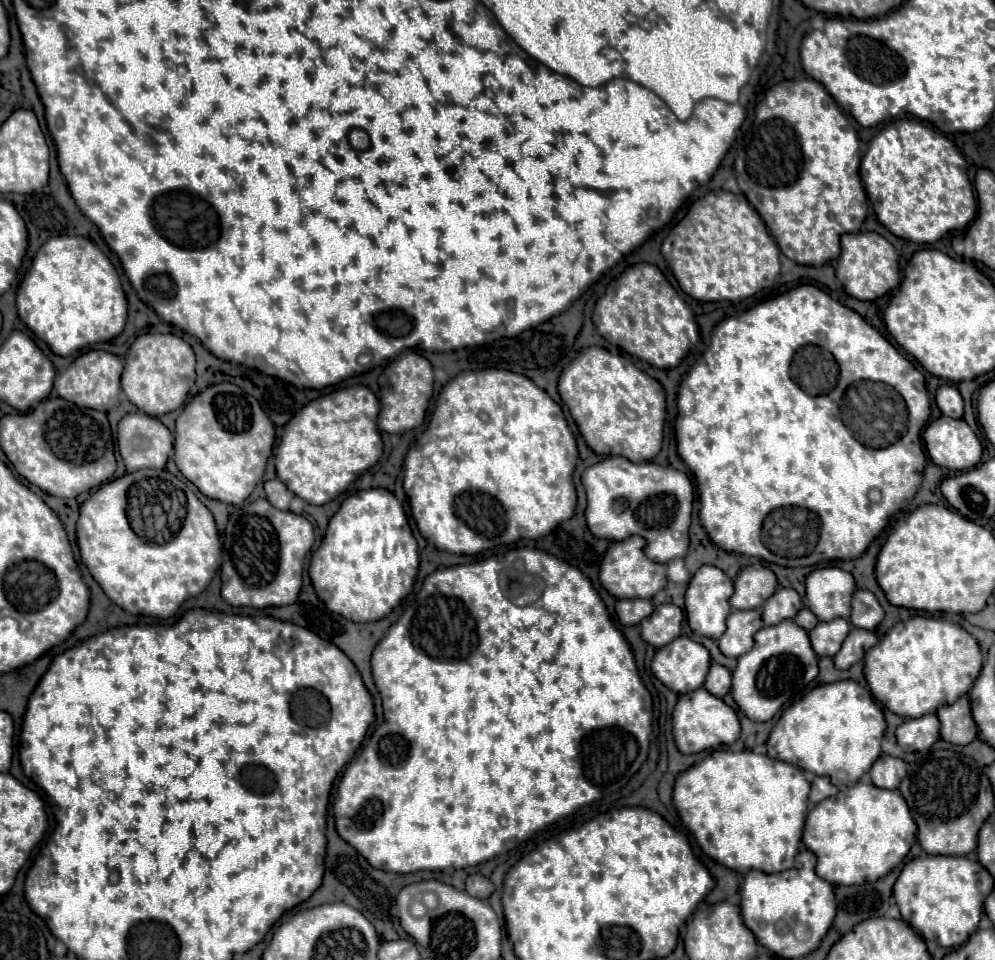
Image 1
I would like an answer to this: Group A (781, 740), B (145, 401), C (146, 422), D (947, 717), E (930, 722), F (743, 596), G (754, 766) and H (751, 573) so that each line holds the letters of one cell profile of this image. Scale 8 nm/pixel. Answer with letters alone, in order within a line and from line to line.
A
B
C
D
E
F H
G

